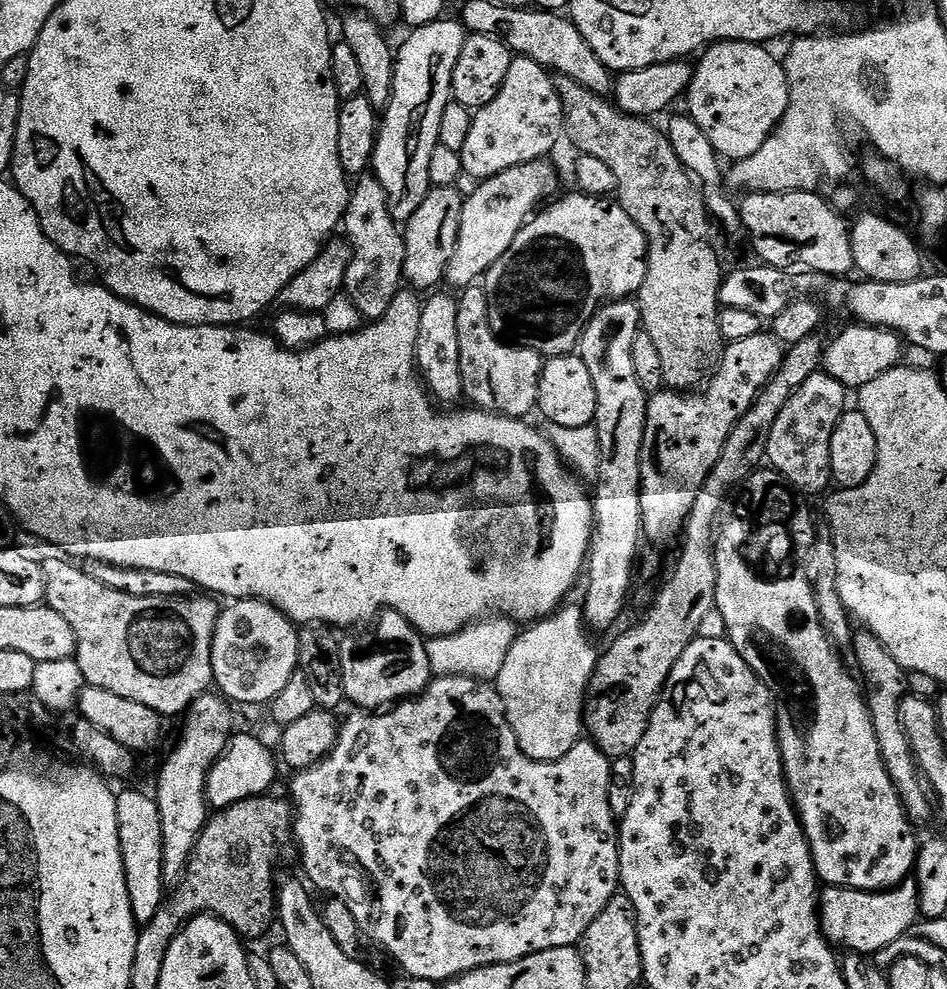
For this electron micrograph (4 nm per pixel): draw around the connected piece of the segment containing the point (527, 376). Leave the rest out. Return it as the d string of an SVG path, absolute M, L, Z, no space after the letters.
M479 283L471 284L470 287L463 289L459 293L456 305L458 306L458 351L462 353L462 386L464 387L464 396L472 399L477 409L494 412L497 416L514 416L517 418L531 417L531 412L537 411L540 403L540 375L544 369L544 360L539 352L530 350L529 348L521 348L515 344L509 344L497 336L496 331L492 328L490 322L490 314L488 313L488 292Z

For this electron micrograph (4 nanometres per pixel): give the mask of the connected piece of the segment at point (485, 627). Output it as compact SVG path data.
M485 618L475 624L467 624L460 632L429 639L426 643L426 654L430 654L432 675L469 676L475 680L494 682L498 674L502 674L506 654L510 654L517 635L517 625L511 619Z

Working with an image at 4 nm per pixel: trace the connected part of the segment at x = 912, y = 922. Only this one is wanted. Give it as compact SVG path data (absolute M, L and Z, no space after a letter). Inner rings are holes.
M912 878L903 880L899 886L890 888L887 892L860 892L857 888L825 887L818 896L818 911L820 913L820 929L823 930L828 943L837 949L848 948L844 950L865 958L881 952L886 946L890 946L890 942L898 942L898 938L906 935L921 919L918 886L915 879Z

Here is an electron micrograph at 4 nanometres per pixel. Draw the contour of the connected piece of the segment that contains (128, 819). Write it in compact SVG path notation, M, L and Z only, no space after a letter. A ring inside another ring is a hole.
M128 786L116 797L118 810L118 838L122 850L122 862L126 870L126 888L134 910L137 925L148 924L166 899L164 883L164 842L162 836L162 814L155 799L138 789Z

